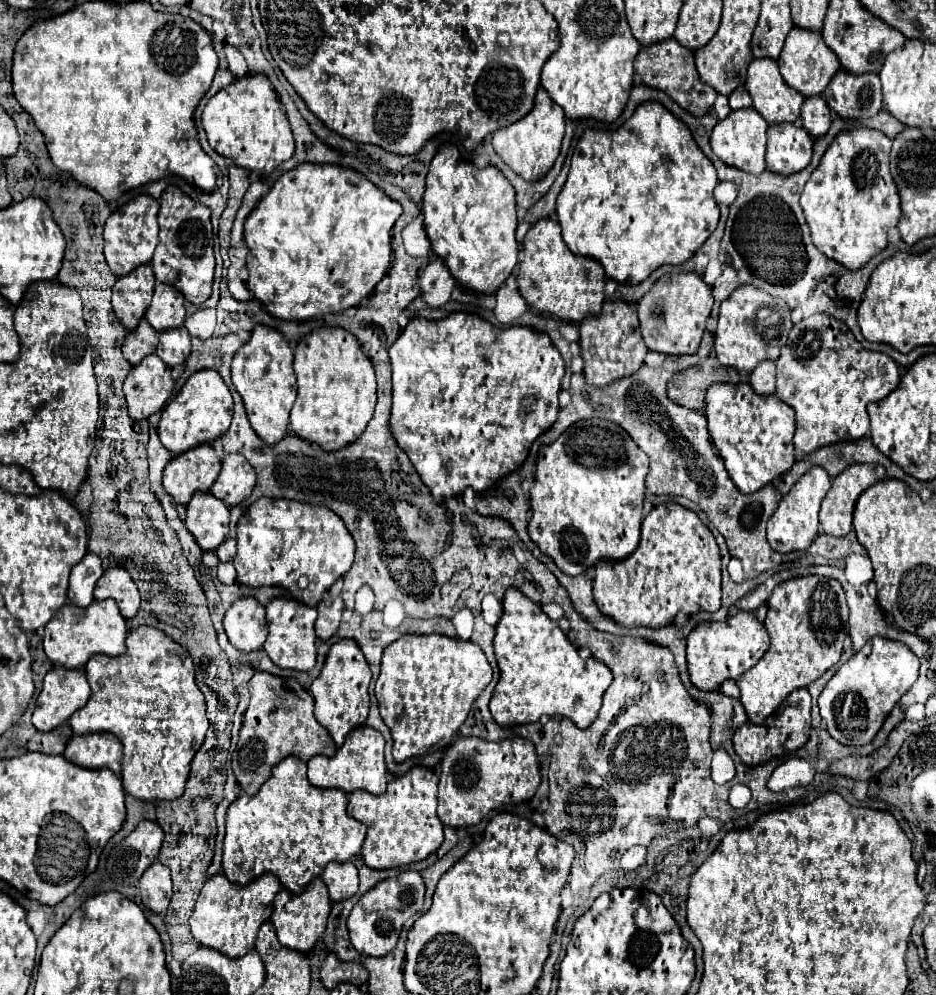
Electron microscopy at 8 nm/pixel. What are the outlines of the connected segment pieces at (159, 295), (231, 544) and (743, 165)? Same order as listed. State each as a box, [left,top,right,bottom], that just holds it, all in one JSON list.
[[146,282,186,332],[216,538,236,562],[710,108,766,174]]

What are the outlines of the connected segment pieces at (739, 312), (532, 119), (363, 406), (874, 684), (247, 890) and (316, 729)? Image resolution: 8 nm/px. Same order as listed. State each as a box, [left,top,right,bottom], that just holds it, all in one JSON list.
[[714,286,792,372],[492,86,566,180],[290,328,376,450],[818,636,918,744],[190,872,280,958],[232,672,336,796]]

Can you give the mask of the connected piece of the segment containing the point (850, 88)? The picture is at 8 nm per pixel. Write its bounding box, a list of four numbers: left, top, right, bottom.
[822,70,882,118]

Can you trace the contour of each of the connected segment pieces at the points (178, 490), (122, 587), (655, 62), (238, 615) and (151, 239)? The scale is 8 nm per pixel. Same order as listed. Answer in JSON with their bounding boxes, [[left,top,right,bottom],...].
[[164,444,220,504],[94,568,140,620],[634,38,718,116],[224,598,268,652],[104,194,158,276]]

